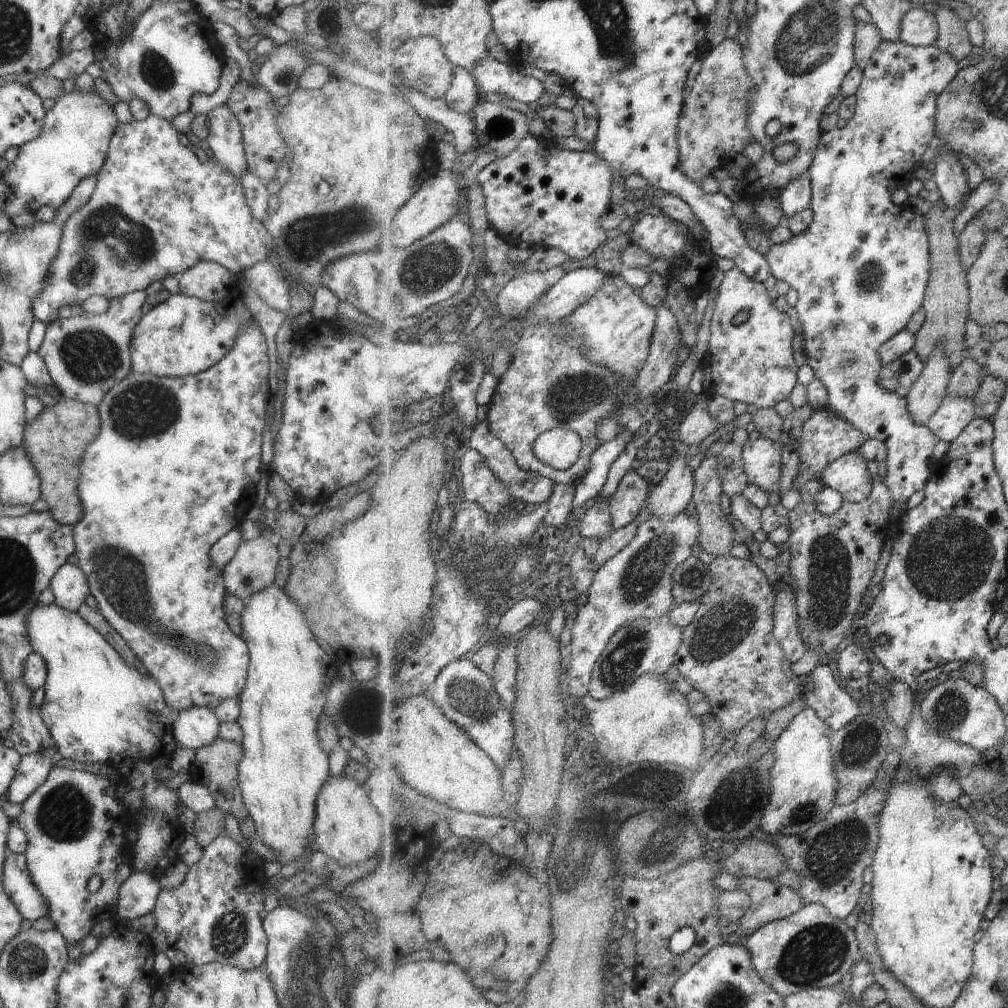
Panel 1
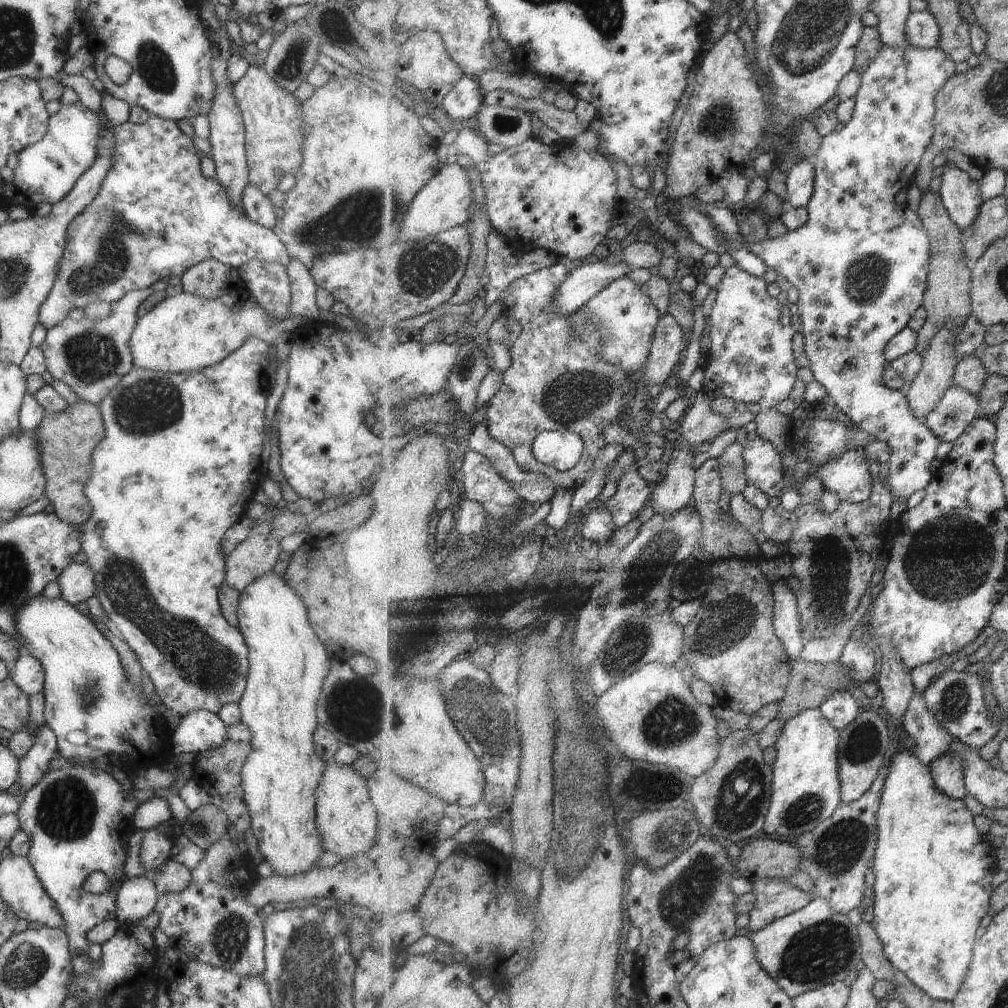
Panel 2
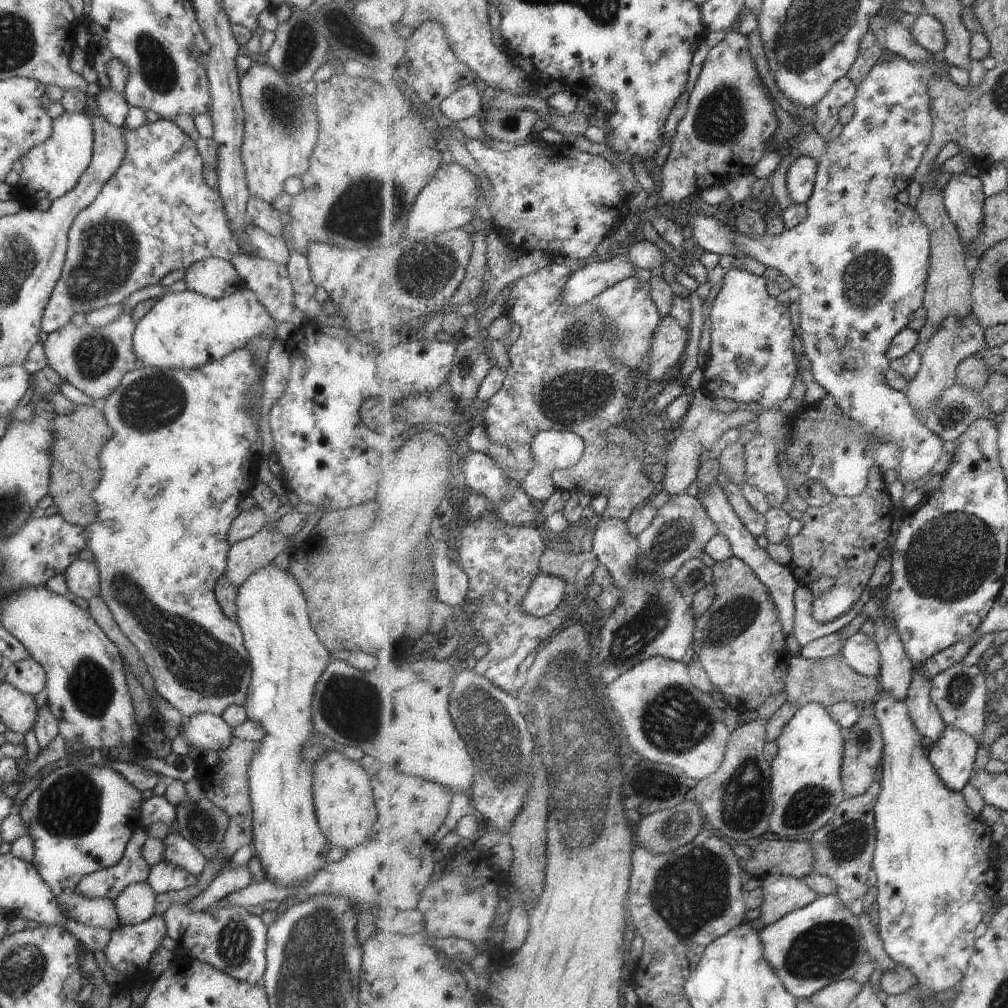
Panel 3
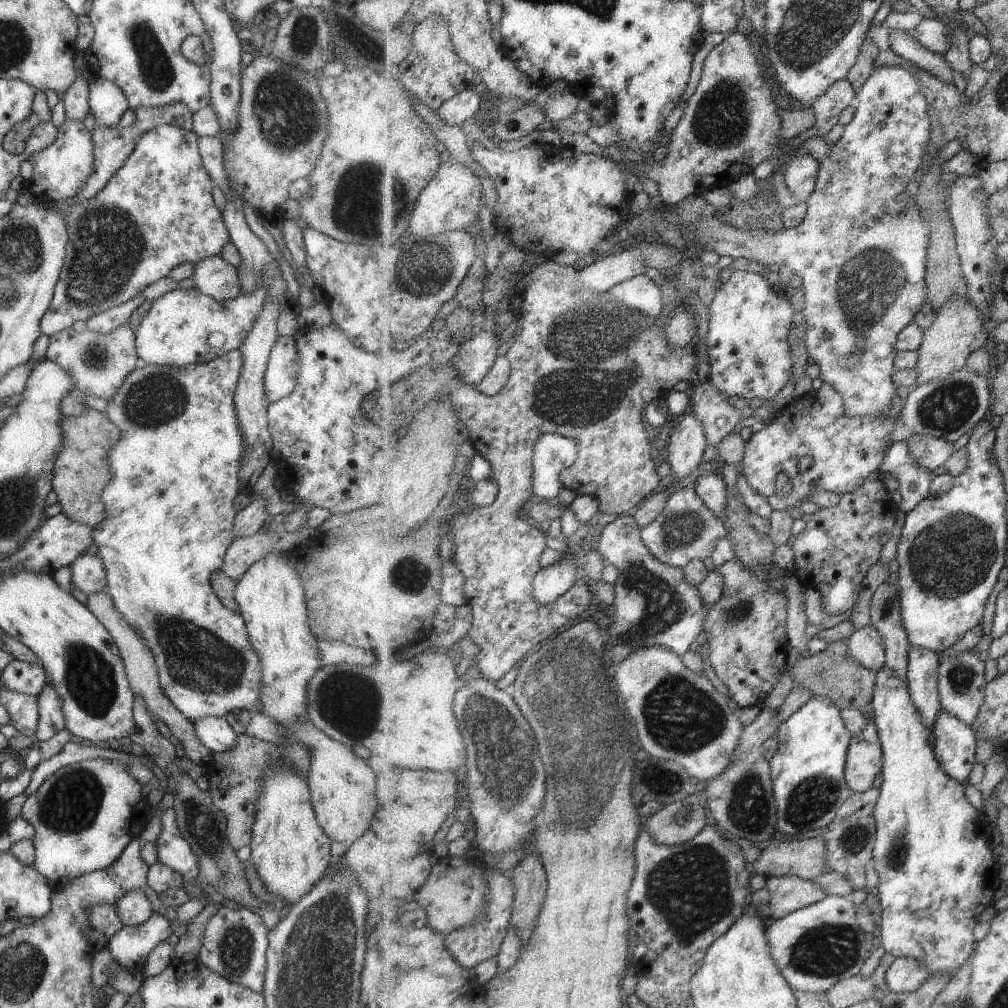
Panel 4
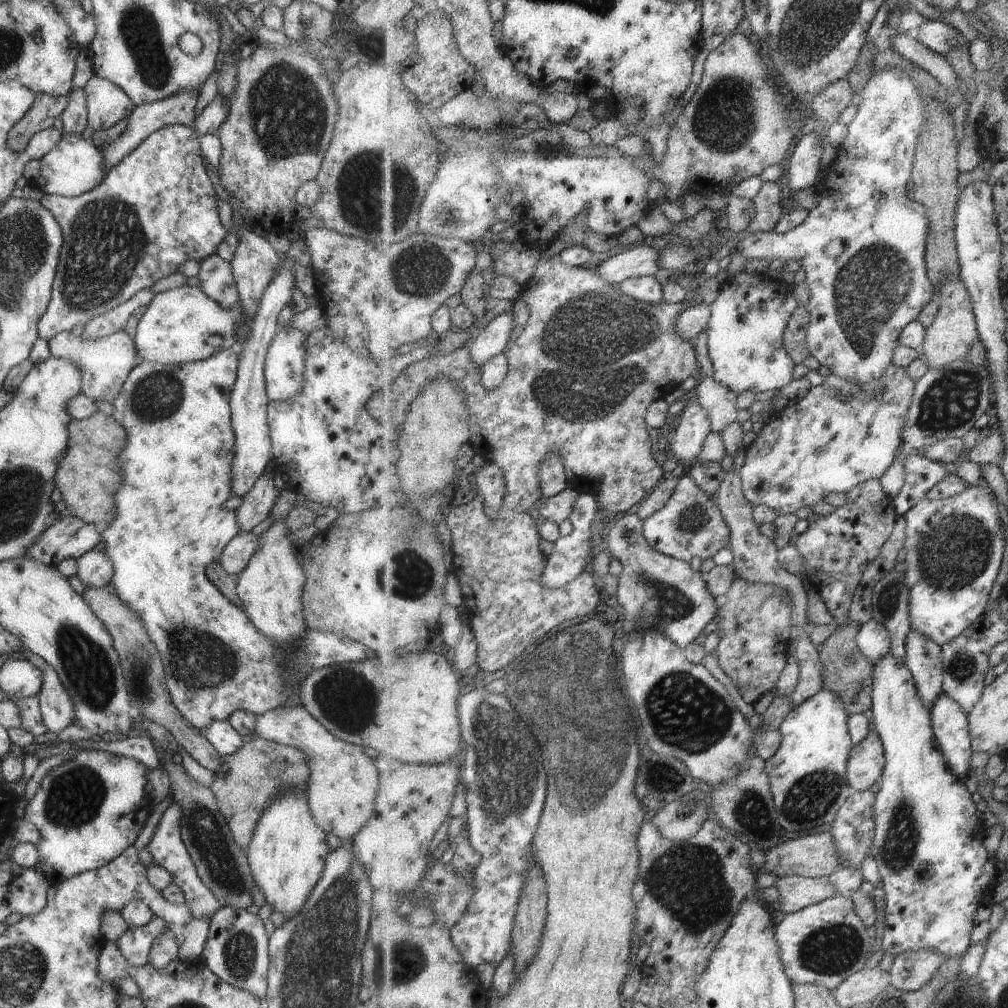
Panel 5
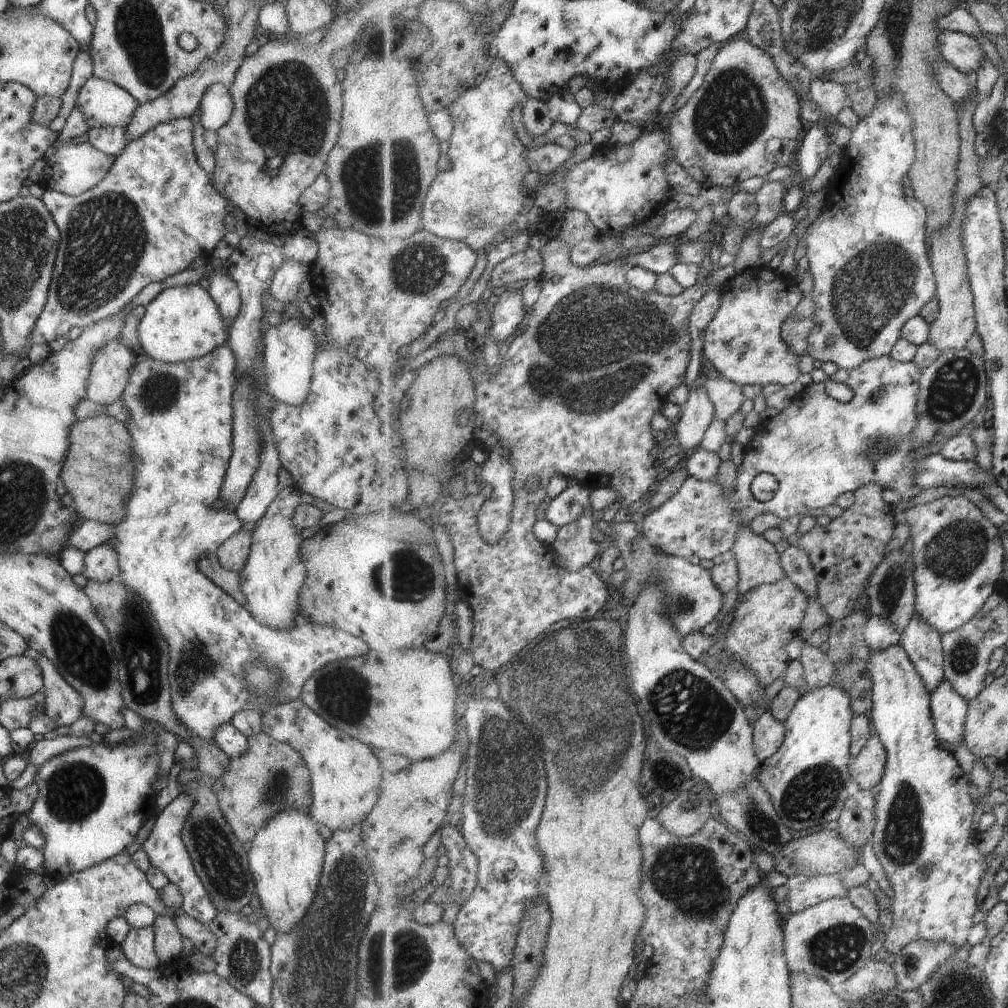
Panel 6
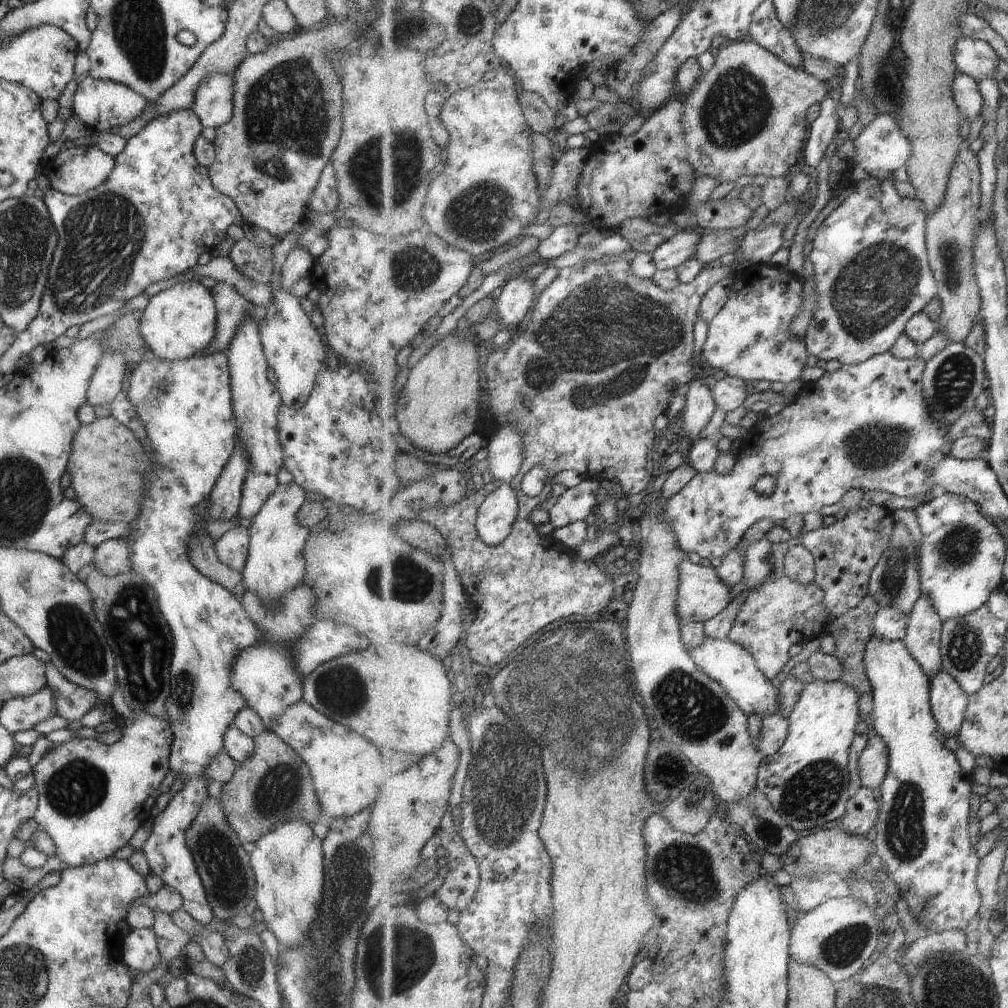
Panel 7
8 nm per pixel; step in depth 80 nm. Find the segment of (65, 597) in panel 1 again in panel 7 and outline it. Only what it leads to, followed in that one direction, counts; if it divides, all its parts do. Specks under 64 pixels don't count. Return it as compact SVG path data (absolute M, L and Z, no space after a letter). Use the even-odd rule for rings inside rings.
M107 539L94 548L90 566L105 576L115 576L130 570L130 558L127 540Z

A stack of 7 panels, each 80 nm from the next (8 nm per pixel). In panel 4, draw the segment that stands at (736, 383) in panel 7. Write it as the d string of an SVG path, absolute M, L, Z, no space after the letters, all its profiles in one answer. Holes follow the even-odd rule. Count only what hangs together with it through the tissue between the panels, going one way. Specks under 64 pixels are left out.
M709 379L692 387L692 410L704 424L709 444L716 448L733 432L731 422L723 422L723 418L731 418L735 413L737 424L742 420L741 410L735 411L733 406L729 406L727 398Z

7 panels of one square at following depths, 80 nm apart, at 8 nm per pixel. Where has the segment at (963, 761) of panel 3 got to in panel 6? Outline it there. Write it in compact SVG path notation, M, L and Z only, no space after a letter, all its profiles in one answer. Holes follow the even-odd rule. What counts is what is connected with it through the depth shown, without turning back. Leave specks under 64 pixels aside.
M943 679L930 695L937 736L956 749L964 741L969 702L947 679Z

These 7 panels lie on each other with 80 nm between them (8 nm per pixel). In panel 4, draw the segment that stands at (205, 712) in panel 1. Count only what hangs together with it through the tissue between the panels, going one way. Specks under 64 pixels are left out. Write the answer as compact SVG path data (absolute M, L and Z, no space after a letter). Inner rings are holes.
M201 717L193 722L196 737L212 753L224 753L236 745L237 735L224 717Z

